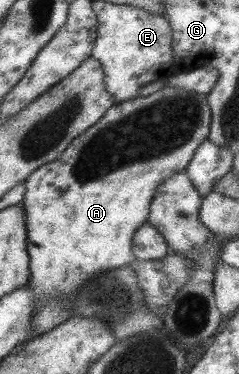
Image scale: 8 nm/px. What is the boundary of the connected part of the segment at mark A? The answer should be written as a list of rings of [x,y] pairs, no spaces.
[[[164,86],[155,91],[151,95],[143,97],[134,96],[127,101],[113,103],[106,113],[85,132],[82,132],[78,138],[74,138],[69,146],[57,157],[53,162],[46,162],[43,166],[38,166],[29,176],[22,182],[24,188],[23,198],[20,205],[23,207],[24,227],[26,230],[26,251],[29,257],[28,271],[30,291],[32,292],[32,313],[30,314],[30,333],[26,338],[27,341],[45,334],[54,326],[61,324],[65,319],[70,318],[72,310],[68,307],[72,296],[84,285],[86,280],[95,278],[102,272],[128,266],[135,259],[133,256],[131,245],[132,236],[137,227],[145,223],[148,217],[148,210],[153,191],[161,180],[168,177],[171,173],[180,171],[187,166],[189,159],[193,156],[195,149],[207,139],[210,129],[210,110],[205,94],[195,94],[182,90],[182,88],[171,88]]]

